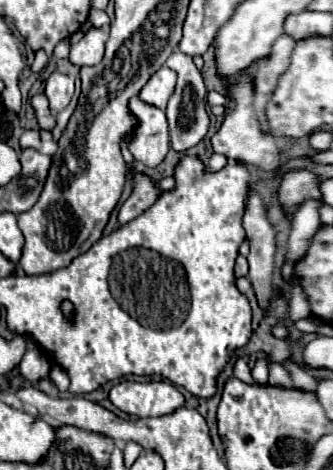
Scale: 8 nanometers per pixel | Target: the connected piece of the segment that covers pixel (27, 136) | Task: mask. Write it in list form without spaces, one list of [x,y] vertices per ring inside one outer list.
[[[29,130],[29,132],[25,132],[25,134],[19,138],[19,148],[21,148],[21,150],[27,150],[27,148],[37,148],[39,144],[41,144],[41,140],[39,140],[37,130]]]

